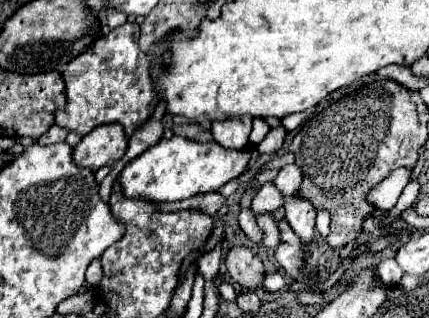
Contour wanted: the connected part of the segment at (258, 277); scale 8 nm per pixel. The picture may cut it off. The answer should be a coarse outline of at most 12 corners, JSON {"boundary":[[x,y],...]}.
{"boundary":[[246,246],[226,254],[228,274],[248,290],[264,286],[266,268]]}

